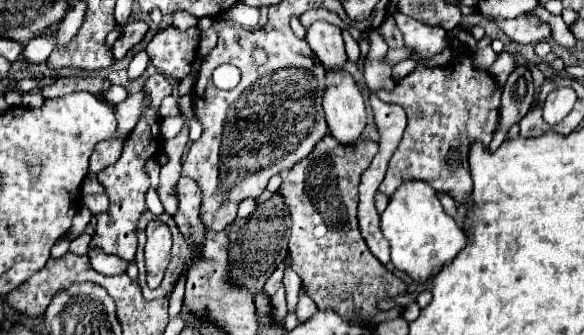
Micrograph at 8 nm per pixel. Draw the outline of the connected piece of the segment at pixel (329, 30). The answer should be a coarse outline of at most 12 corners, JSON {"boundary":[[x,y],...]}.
{"boundary":[[315,23],[307,43],[327,71],[347,63],[339,27]]}

